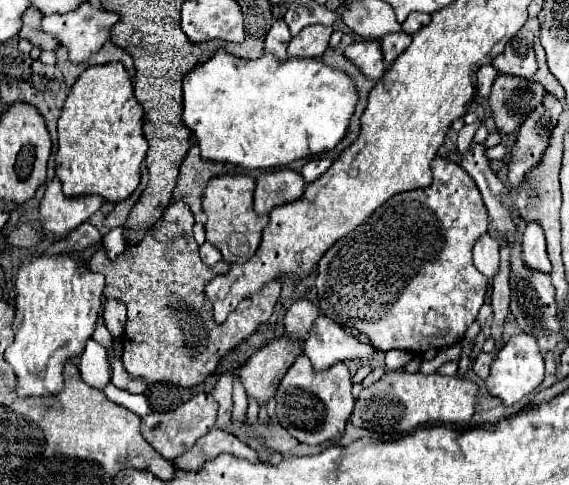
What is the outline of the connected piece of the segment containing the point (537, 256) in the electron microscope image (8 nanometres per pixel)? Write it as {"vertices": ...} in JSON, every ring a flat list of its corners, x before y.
{"vertices":[[530,221,528,227,524,229,522,251,524,251,524,261,528,267,550,273,550,259,546,253,546,239,544,239,544,229,540,227,540,223]]}

